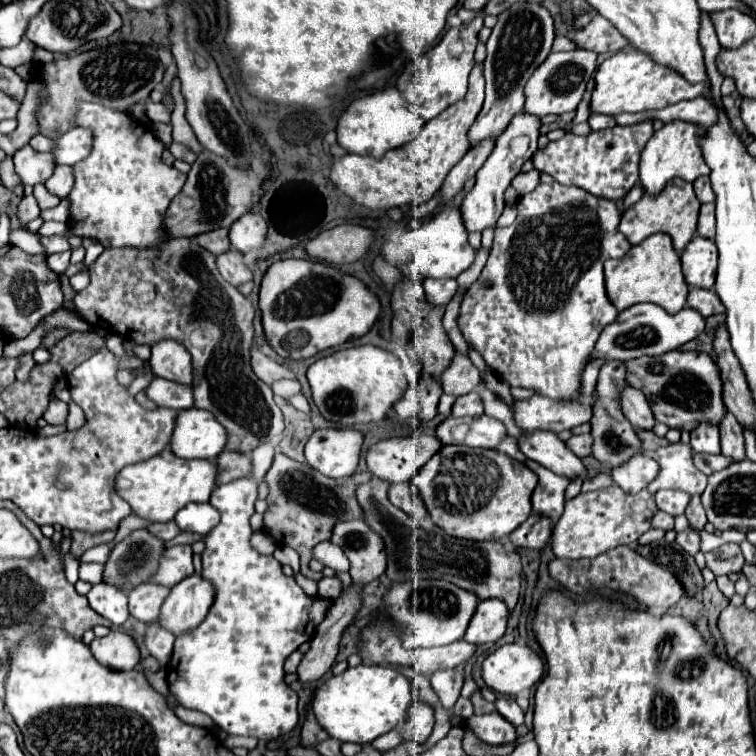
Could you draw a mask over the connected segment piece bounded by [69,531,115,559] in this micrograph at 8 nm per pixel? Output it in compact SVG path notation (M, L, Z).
M73 531L73 543L71 543L71 555L75 555L77 559L83 555L83 551L87 551L93 545L99 543L107 543L115 537L115 531L105 531L105 533L97 533L97 535L89 535L89 533L81 533L81 531Z

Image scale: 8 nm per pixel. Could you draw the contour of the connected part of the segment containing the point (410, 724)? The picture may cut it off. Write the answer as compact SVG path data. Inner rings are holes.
M415 699L409 707L407 725L403 729L403 739L411 743L425 743L435 725L435 709L421 699Z

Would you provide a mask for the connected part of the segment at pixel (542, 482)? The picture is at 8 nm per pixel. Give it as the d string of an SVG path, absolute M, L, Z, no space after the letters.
M531 459L525 461L535 475L539 475L539 483L533 491L531 503L537 513L545 513L553 521L557 521L563 513L563 503L565 503L565 487L569 485L569 479L563 475L557 475L549 471L547 467L541 467L539 463L533 463Z

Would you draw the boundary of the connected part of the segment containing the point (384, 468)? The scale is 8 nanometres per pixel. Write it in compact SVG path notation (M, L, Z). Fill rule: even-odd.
M429 435L419 437L391 437L369 447L367 467L369 471L389 483L411 481L415 471L423 467L443 443Z

